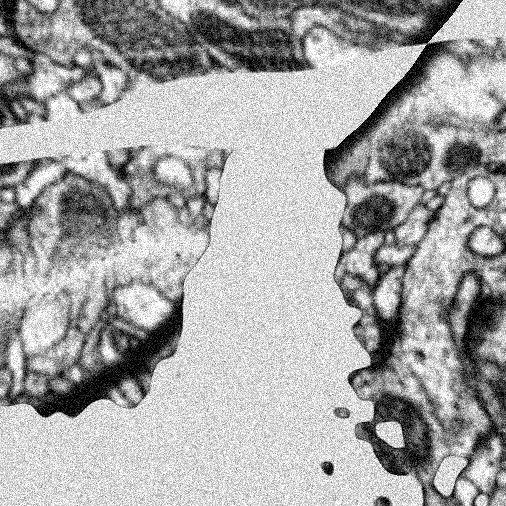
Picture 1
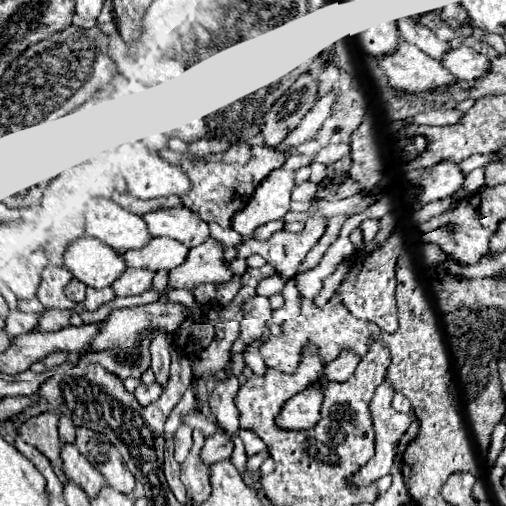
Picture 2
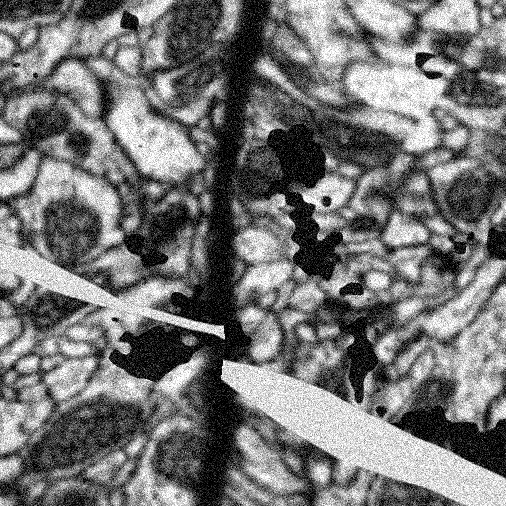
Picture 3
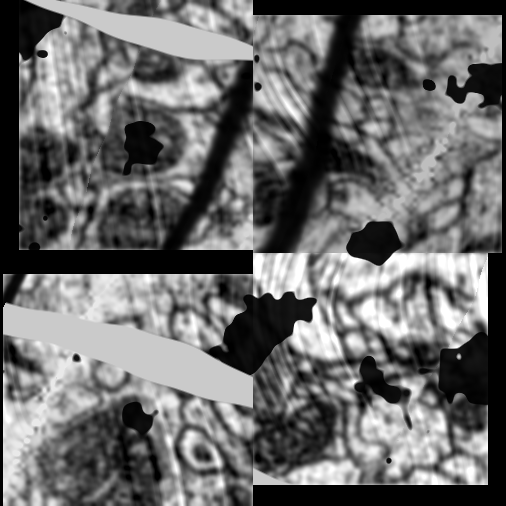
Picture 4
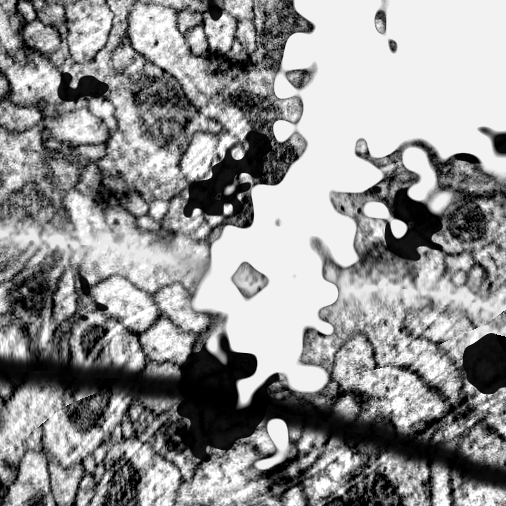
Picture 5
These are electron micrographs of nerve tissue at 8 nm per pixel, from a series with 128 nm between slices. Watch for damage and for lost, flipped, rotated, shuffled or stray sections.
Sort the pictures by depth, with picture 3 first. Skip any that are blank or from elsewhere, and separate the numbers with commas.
3, 4, 5, 1, 2

